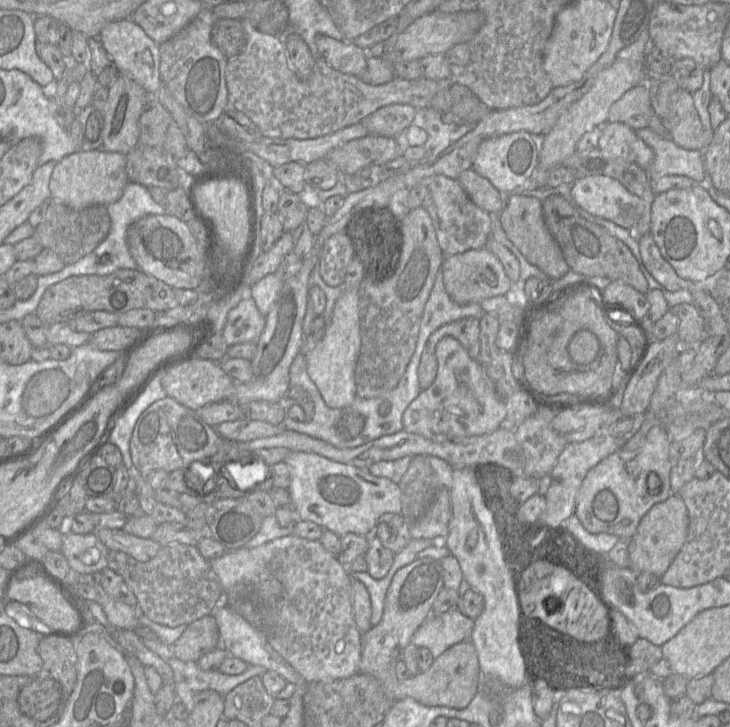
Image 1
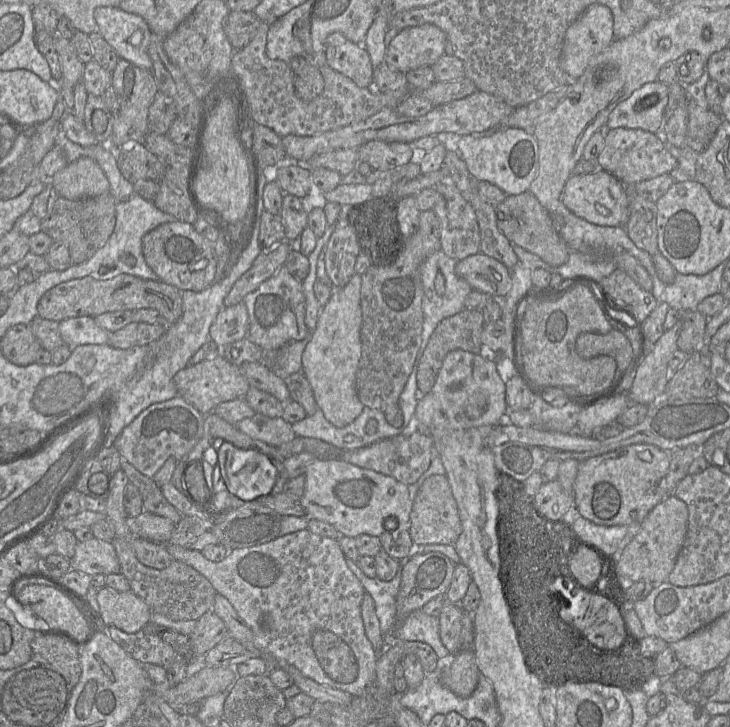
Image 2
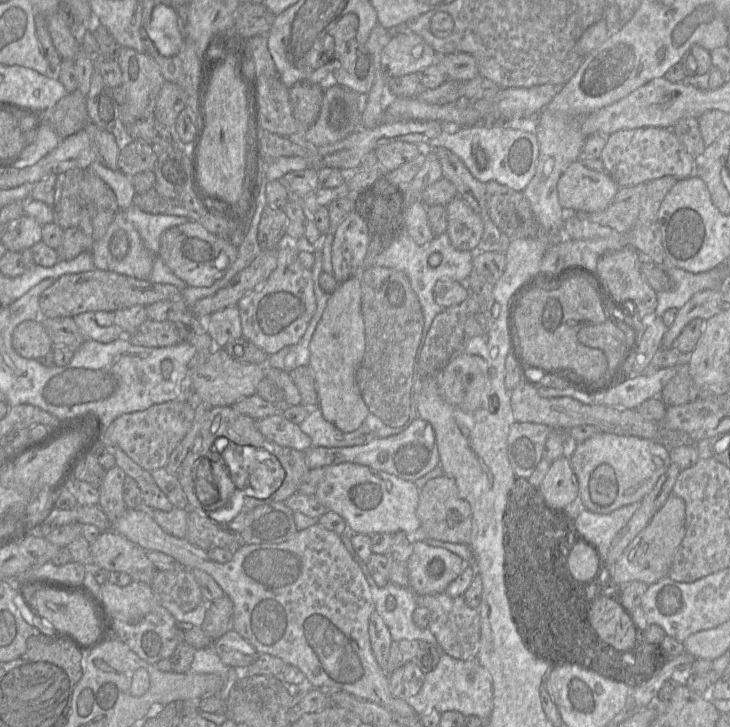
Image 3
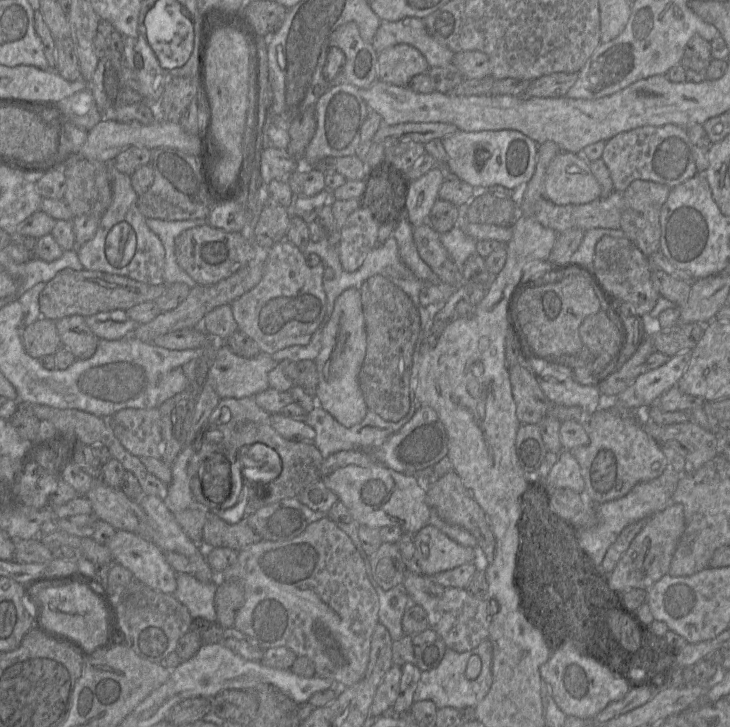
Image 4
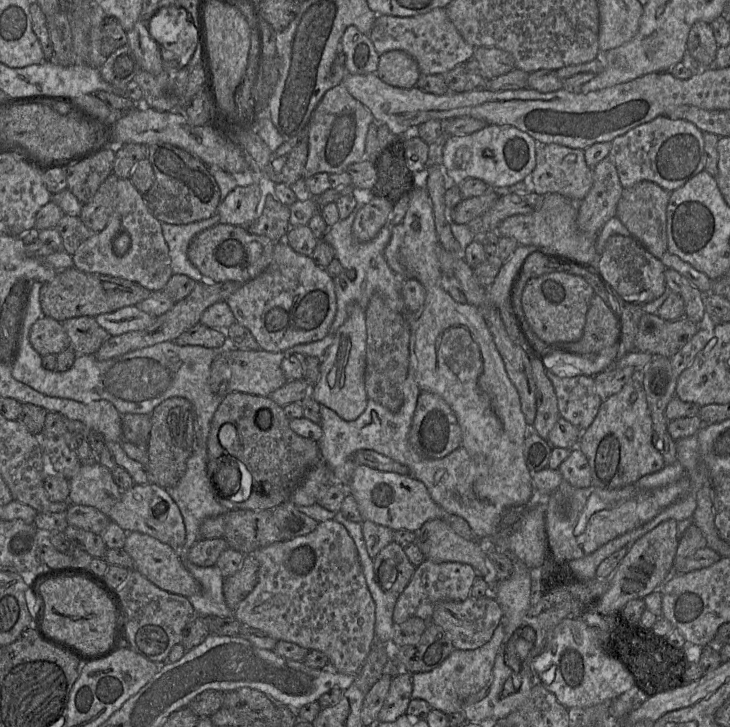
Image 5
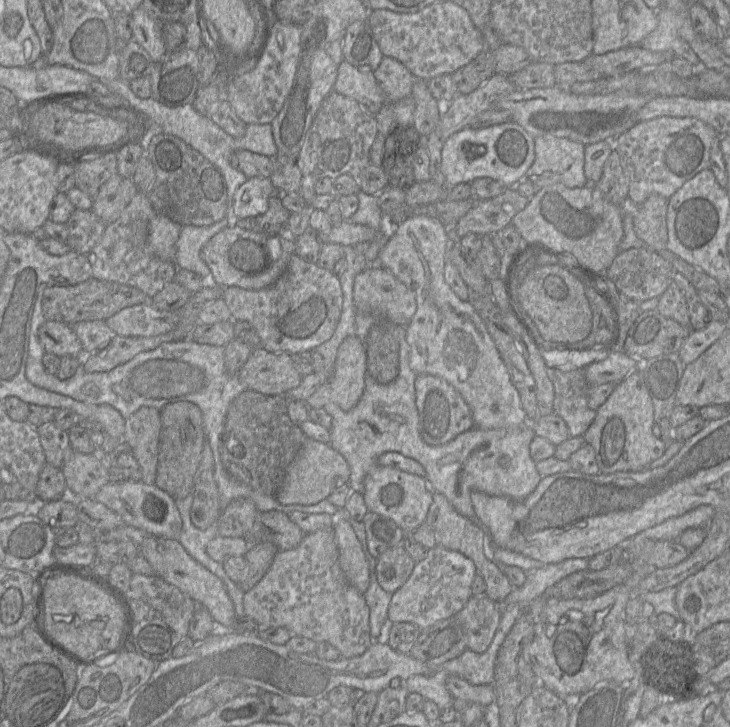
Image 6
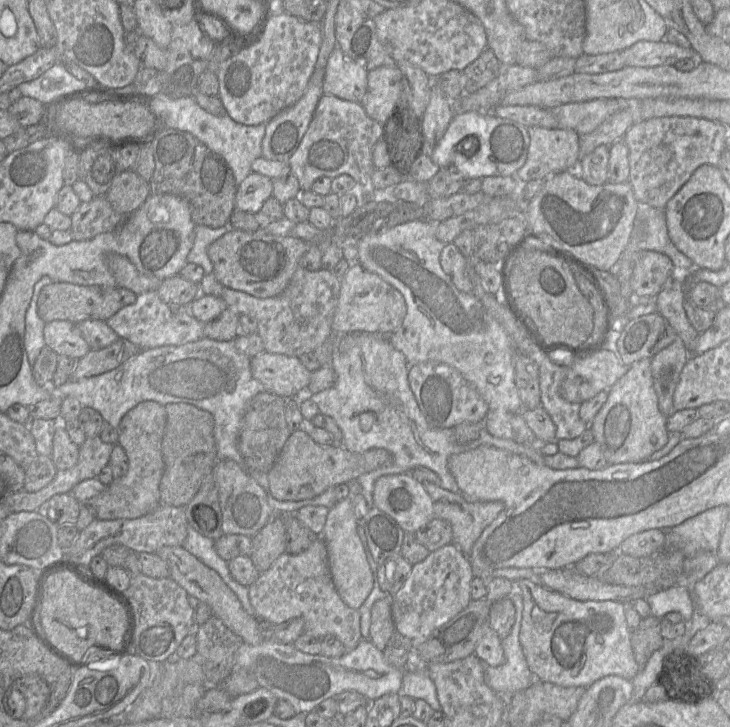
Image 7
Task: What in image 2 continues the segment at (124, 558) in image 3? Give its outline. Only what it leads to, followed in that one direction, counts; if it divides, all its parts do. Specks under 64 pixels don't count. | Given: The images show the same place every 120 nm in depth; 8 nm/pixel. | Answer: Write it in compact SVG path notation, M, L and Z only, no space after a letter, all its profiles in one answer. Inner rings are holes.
M95 537L84 542L78 541L70 562L72 569L90 576L120 573L119 560L112 542Z

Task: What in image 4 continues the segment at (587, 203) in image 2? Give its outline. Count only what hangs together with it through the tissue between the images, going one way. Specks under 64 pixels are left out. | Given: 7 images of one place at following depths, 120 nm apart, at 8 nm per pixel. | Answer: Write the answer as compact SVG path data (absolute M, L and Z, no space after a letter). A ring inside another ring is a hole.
M560 151L550 162L544 197L557 205L586 204L601 196L601 187L581 153Z

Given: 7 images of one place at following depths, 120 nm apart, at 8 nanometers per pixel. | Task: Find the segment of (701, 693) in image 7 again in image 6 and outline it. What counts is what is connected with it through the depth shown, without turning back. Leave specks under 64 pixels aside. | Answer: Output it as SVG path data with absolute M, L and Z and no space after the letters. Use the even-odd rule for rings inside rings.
M656 640L642 658L643 682L662 695L685 697L697 680L693 646Z

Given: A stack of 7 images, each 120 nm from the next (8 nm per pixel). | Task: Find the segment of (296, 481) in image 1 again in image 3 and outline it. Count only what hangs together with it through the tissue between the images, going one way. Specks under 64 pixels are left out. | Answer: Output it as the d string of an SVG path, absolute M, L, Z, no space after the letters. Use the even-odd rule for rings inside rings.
M340 463L322 467L324 469L315 496L328 511L342 516L353 533L391 533L402 531L414 538L421 531L416 510L419 489L412 481L355 463Z

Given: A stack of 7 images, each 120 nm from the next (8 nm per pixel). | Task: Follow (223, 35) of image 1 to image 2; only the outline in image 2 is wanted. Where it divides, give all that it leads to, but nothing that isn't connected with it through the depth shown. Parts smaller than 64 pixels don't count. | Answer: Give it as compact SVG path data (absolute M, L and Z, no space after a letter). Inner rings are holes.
M231 11L224 20L224 32L235 51L247 46L255 37L261 20L254 11Z

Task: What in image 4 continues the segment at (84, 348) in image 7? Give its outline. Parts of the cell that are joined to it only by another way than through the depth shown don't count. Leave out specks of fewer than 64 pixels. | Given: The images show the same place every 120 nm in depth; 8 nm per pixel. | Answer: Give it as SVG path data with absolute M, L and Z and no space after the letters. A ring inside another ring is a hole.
M42 316L24 330L21 340L25 352L36 359L54 355L62 346L55 322Z

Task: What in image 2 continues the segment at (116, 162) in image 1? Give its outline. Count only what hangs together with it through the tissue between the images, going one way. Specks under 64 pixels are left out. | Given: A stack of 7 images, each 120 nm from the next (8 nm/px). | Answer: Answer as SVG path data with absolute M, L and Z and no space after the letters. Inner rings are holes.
M89 157L69 162L49 180L58 196L69 200L91 198L110 191L107 177Z

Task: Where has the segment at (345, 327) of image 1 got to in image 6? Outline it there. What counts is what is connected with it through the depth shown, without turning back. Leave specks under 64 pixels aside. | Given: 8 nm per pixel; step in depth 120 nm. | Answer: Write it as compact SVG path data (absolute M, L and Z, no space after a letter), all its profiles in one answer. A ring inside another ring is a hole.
M357 336L347 337L339 346L330 378L307 400L310 408L334 403L349 411L360 401L367 374L365 342Z

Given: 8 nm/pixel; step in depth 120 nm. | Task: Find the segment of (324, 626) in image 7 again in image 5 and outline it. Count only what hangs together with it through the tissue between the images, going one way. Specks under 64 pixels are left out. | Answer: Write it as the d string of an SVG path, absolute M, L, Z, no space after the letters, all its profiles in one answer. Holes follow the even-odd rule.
M335 519L319 522L316 529L309 534L297 536L289 540L282 540L256 550L253 555L258 561L258 580L254 589L243 599L236 610L234 617L244 627L250 627L265 633L276 640L285 640L296 643L306 649L319 650L329 658L329 667L343 674L357 674L365 662L375 641L375 602L368 589L358 550L354 540L346 528Z

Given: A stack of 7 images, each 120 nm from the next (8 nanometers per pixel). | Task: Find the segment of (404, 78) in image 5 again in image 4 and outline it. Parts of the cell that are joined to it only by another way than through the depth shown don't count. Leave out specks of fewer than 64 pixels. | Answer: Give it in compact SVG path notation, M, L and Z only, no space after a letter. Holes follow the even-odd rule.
M397 44L377 56L377 80L394 86L407 86L410 80L427 73L425 57L414 47Z

